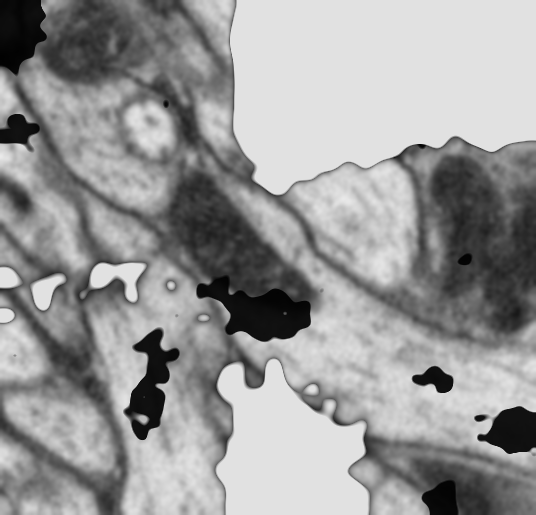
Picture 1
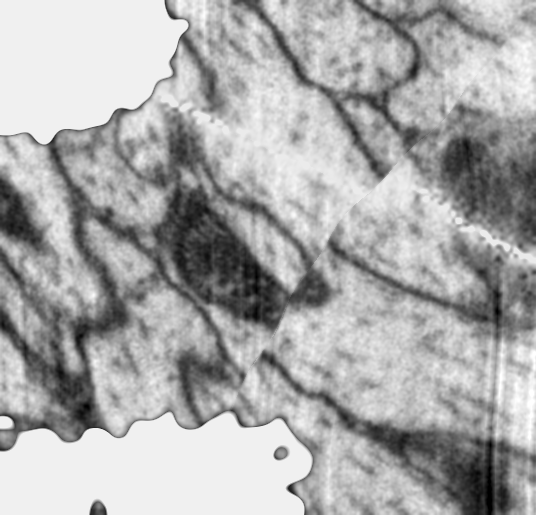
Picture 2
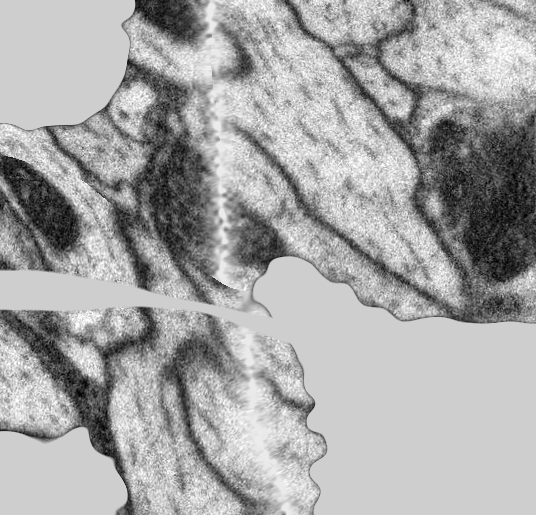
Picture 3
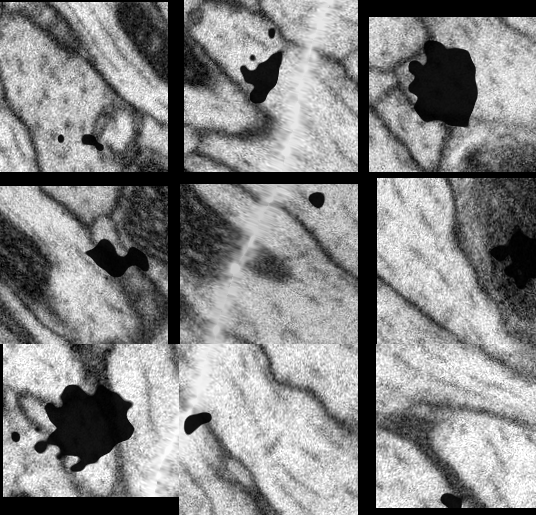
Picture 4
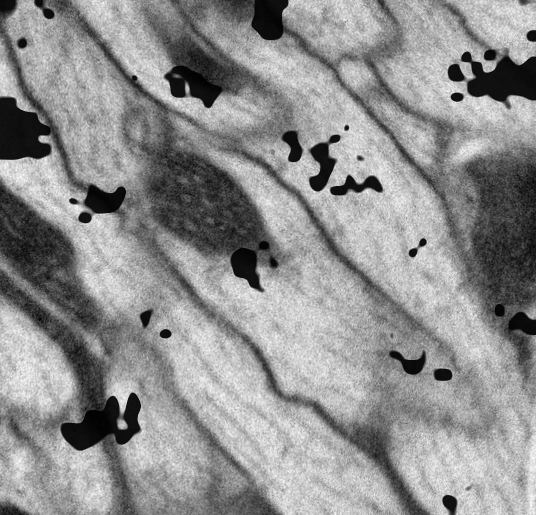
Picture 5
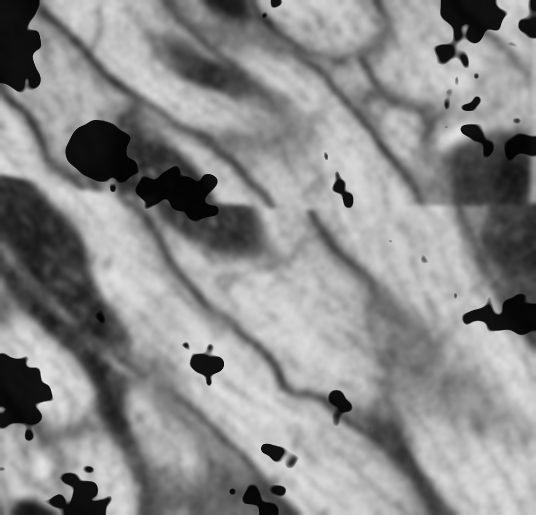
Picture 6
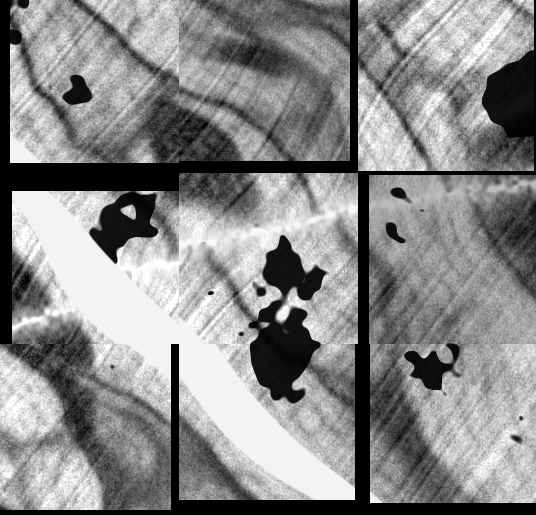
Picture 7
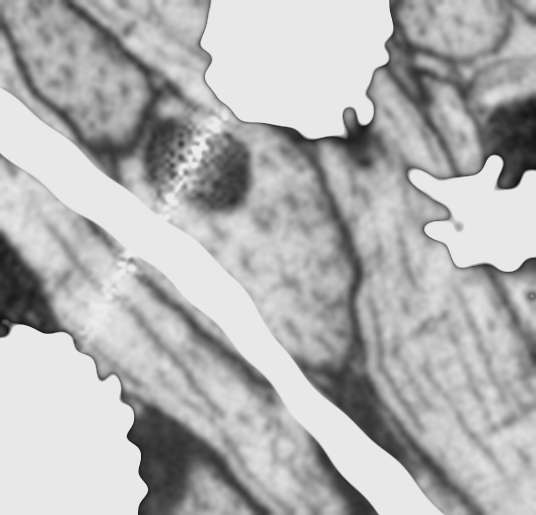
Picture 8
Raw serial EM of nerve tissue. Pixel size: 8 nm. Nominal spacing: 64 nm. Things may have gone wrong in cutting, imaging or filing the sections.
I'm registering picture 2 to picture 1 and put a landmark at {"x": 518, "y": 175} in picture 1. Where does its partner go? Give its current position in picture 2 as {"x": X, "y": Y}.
{"x": 526, "y": 159}

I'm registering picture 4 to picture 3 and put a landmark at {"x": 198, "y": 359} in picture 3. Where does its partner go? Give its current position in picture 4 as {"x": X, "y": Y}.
{"x": 192, "y": 341}

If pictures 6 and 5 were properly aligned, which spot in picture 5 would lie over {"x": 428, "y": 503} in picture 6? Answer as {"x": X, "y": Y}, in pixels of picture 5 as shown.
{"x": 399, "y": 500}

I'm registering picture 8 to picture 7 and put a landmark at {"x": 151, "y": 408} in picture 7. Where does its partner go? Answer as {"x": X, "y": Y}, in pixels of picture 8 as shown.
{"x": 168, "y": 417}

